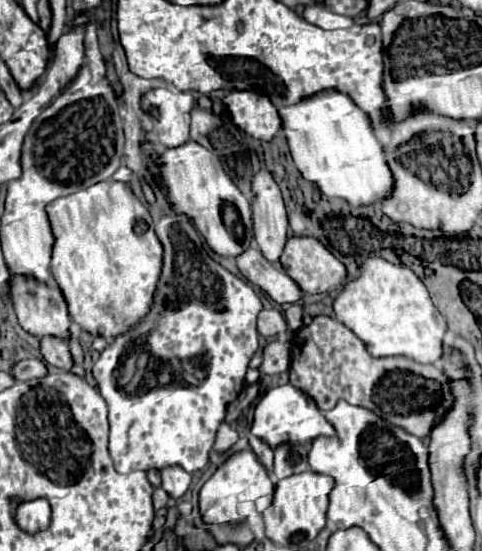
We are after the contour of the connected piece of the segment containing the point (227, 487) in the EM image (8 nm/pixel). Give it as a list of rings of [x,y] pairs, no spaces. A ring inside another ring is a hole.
[[[245,449],[245,451],[233,453],[209,477],[209,481],[201,487],[199,511],[201,511],[203,519],[205,519],[205,523],[241,523],[243,521],[243,515],[239,511],[241,503],[249,501],[261,513],[271,505],[273,493],[275,493],[275,483],[271,481],[267,469],[263,467],[263,463],[255,457],[255,453],[251,449]]]

